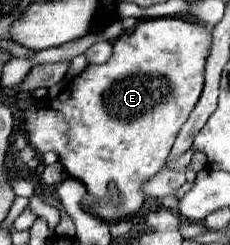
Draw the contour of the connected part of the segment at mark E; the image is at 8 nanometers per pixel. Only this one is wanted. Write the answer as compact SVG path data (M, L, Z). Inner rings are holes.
M159 17L159 19L143 19L139 21L139 25L127 33L123 33L121 37L115 39L113 43L113 55L107 63L103 65L89 65L77 79L73 79L55 99L39 99L39 101L33 101L31 107L25 111L25 129L27 129L27 141L33 149L37 149L37 153L47 153L47 151L55 151L59 155L59 161L61 165L65 167L65 171L79 179L87 191L91 195L95 195L99 199L97 205L93 207L85 207L87 211L99 215L101 219L105 221L121 221L121 219L127 219L129 215L137 213L139 207L143 205L145 201L145 195L141 191L141 185L153 177L157 171L163 169L165 161L167 161L167 155L173 147L173 141L177 137L177 131L181 129L181 125L185 123L185 119L189 117L189 113L193 111L197 99L201 97L201 87L203 87L203 79L205 79L205 63L207 63L207 57L209 57L209 51L211 51L211 29L205 27L203 23L191 23L191 21L185 21L185 19L173 19L173 17ZM109 183L115 183L117 185L117 191L119 191L119 199L121 203L115 205L113 199L111 199L111 191L109 191Z

